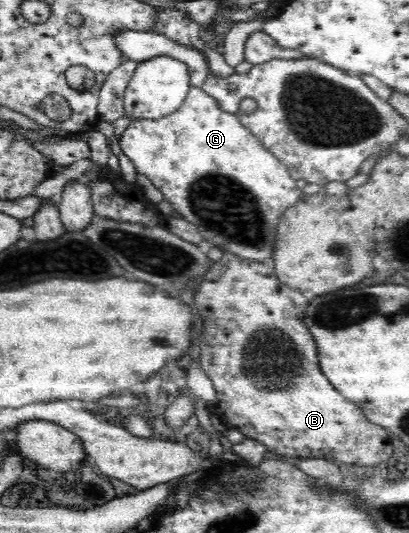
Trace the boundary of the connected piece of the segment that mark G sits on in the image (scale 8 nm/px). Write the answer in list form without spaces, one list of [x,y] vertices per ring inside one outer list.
[[[191,87],[185,102],[175,112],[157,120],[147,120],[143,118],[132,120],[125,132],[123,132],[119,144],[122,154],[130,158],[136,168],[136,172],[145,174],[145,176],[161,190],[163,198],[171,203],[173,210],[179,212],[182,218],[197,227],[199,234],[204,240],[211,241],[214,246],[220,247],[223,252],[231,252],[245,260],[257,261],[261,267],[269,266],[274,251],[278,220],[283,214],[283,211],[286,208],[292,207],[295,203],[298,203],[298,200],[305,195],[305,193],[303,189],[297,188],[297,185],[295,185],[296,179],[289,174],[287,167],[281,164],[281,161],[268,148],[265,148],[248,128],[245,128],[245,126],[241,124],[239,115],[225,112],[225,110],[219,108],[217,100],[205,93],[202,88]]]

